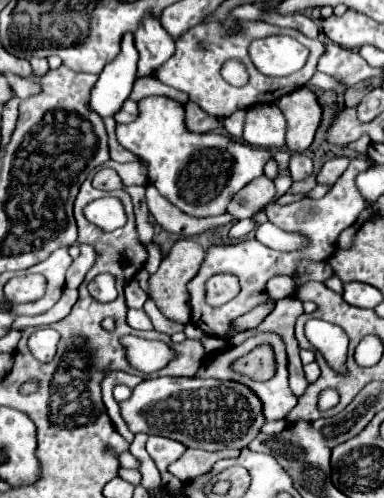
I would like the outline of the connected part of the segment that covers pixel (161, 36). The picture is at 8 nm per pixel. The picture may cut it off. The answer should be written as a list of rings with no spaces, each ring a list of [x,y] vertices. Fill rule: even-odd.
[[[146,18],[142,22],[134,34],[134,42],[140,52],[138,78],[152,76],[174,54],[174,38],[162,28],[160,20],[154,18]]]

